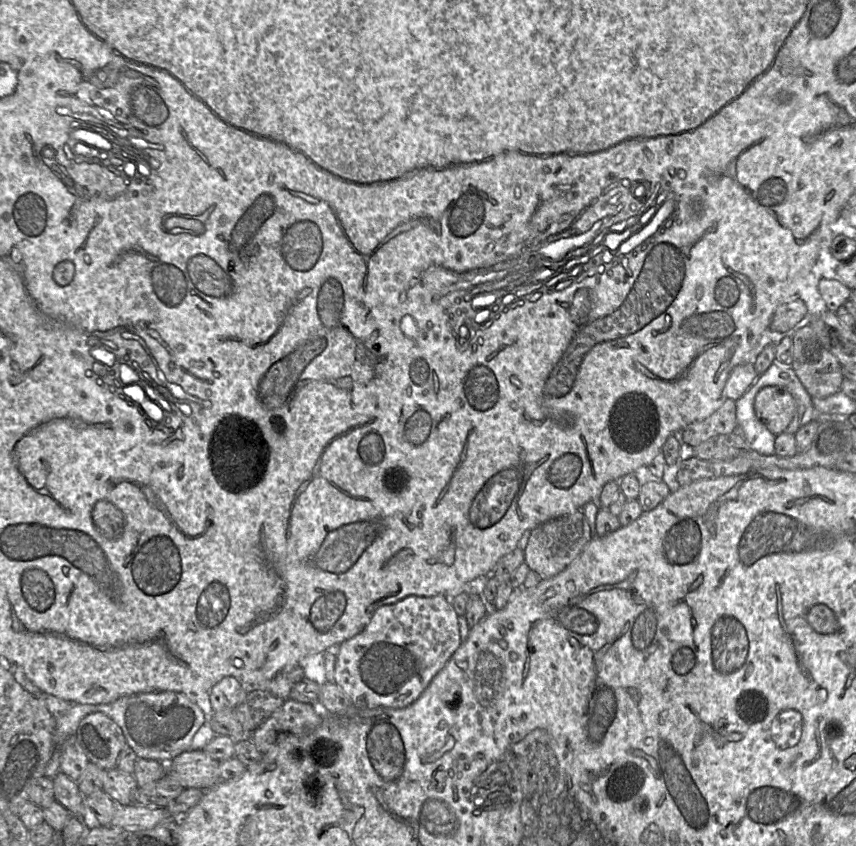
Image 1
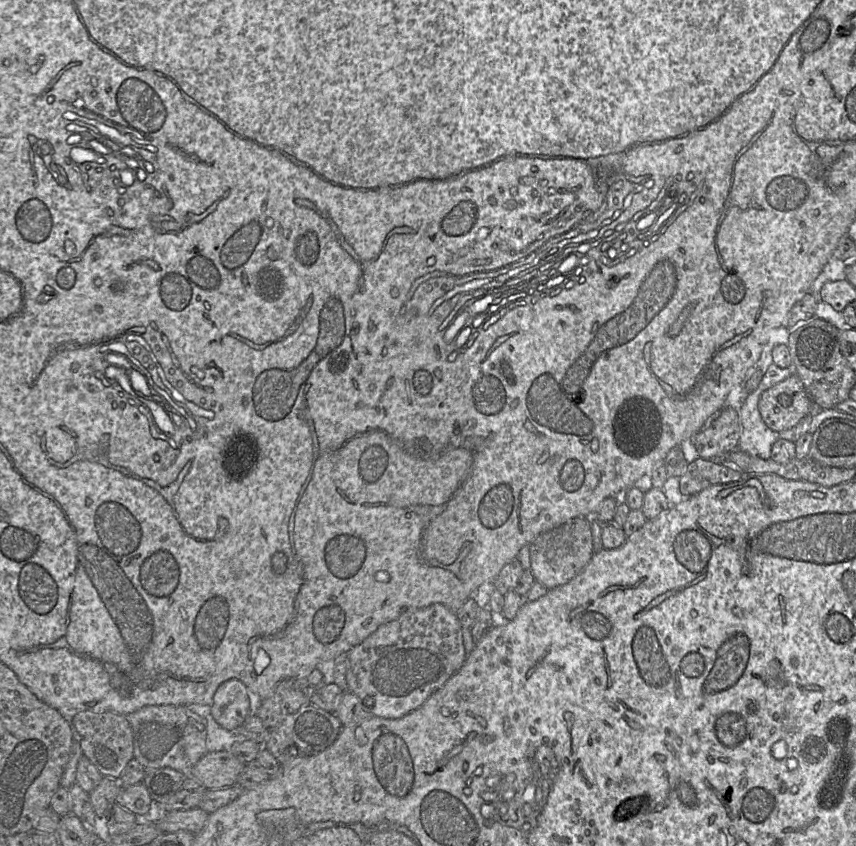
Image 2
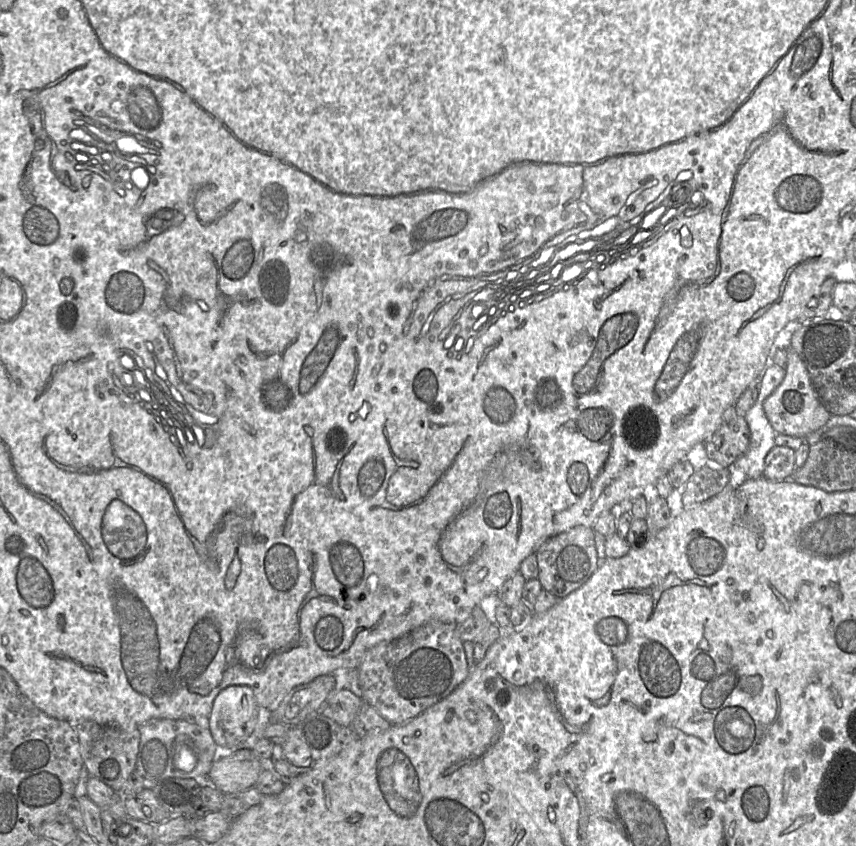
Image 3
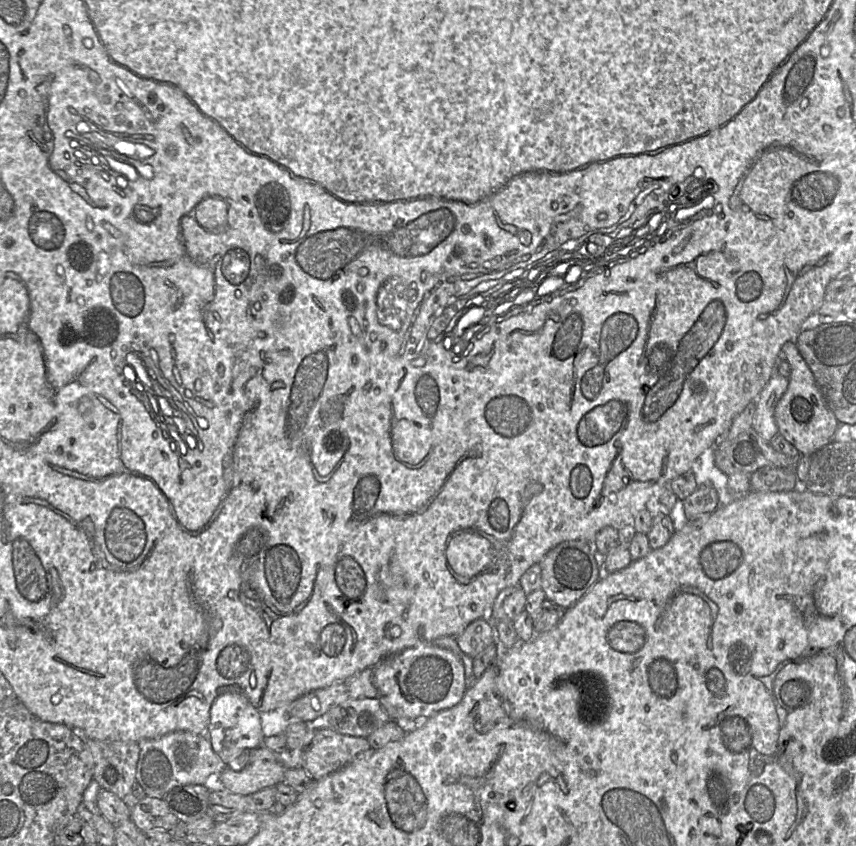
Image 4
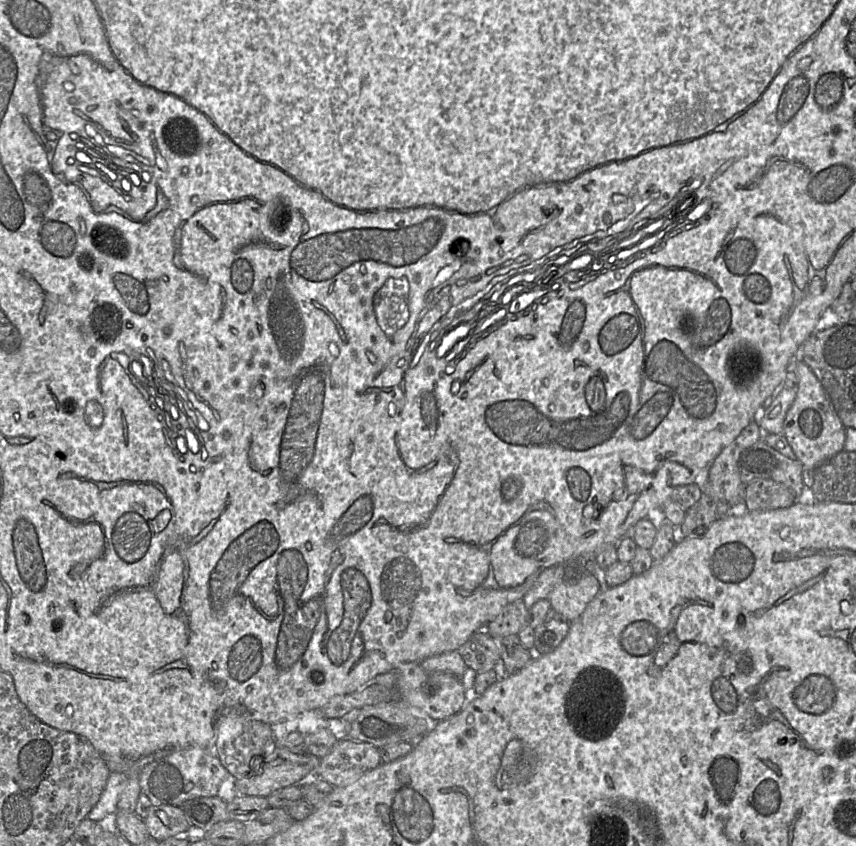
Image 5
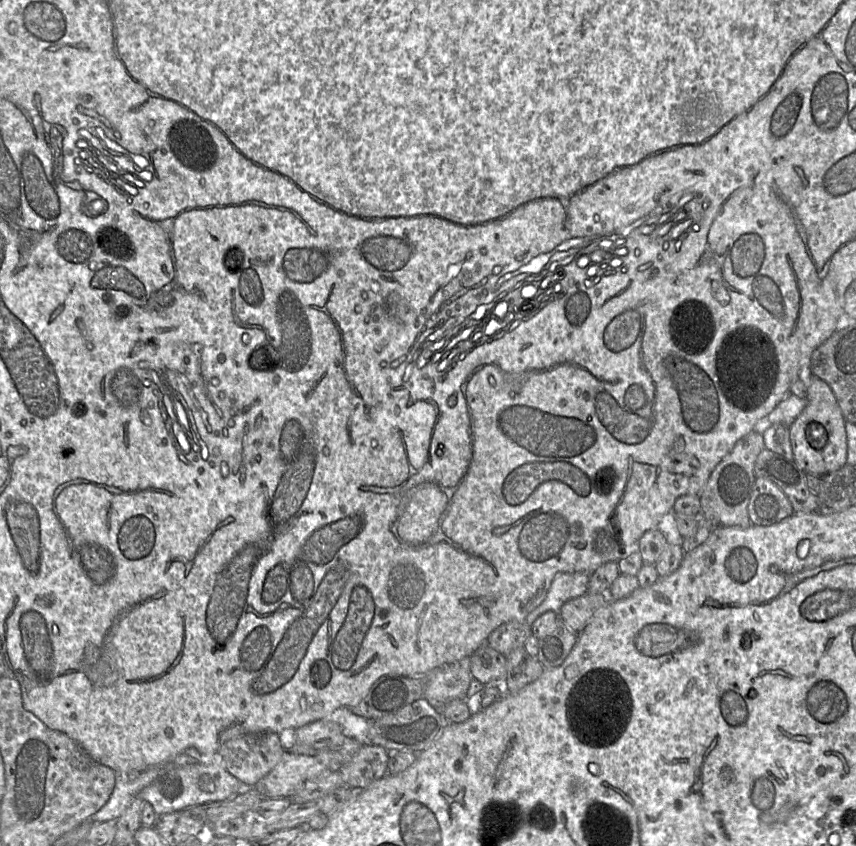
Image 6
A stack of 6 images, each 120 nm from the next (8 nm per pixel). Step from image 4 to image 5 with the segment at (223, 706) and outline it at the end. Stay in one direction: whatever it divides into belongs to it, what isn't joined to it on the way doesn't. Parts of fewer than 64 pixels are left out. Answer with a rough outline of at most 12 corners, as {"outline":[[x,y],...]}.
{"outline":[[219,714],[213,752],[236,779],[277,747],[270,725]]}

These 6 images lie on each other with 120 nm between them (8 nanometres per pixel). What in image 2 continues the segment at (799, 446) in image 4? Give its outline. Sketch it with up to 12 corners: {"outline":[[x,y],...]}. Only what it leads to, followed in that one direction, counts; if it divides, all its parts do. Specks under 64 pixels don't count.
{"outline":[[795,373],[764,391],[758,409],[777,433],[814,406]]}

